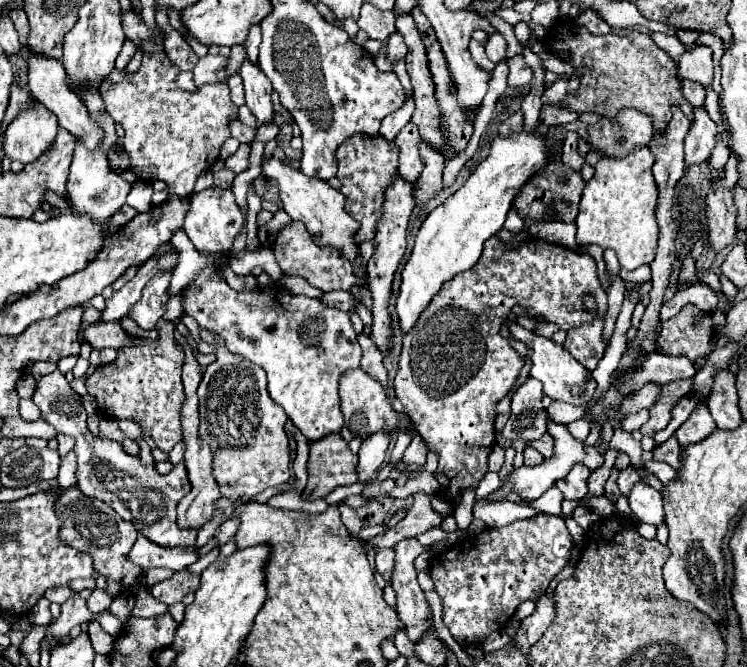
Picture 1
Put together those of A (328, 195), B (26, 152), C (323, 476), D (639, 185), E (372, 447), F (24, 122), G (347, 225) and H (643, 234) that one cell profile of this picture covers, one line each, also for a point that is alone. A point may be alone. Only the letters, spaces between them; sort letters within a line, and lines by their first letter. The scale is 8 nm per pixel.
A G
B F
C
D H
E

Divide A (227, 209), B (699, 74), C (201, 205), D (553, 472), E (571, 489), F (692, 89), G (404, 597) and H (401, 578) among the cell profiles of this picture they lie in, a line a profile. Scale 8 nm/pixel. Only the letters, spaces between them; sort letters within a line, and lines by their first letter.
A C
B
D
E
F
G H

